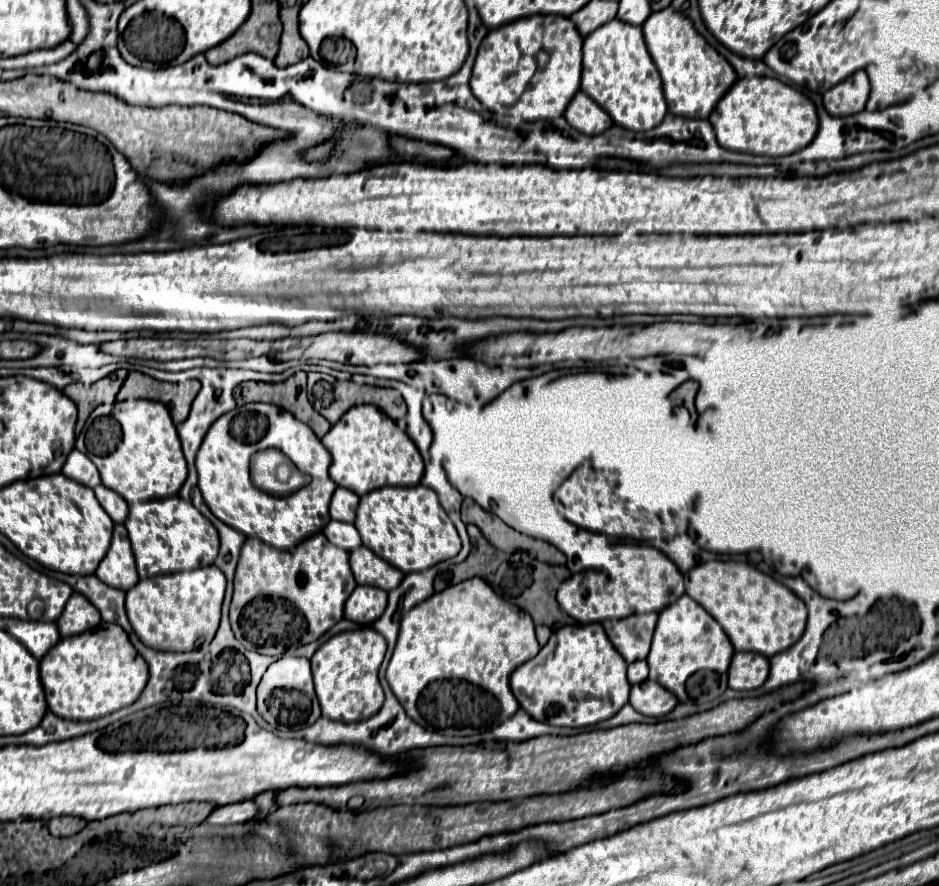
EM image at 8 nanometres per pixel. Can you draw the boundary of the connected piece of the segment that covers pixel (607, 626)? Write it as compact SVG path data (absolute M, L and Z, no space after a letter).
M648 612L648 614L632 614L620 620L604 620L602 626L612 646L630 664L636 660L644 660L648 656L656 620L658 614Z

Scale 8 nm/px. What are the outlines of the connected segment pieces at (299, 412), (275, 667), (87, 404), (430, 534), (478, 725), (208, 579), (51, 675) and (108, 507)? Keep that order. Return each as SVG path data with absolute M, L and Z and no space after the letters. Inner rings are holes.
M296 372L296 374L292 374L292 376L288 378L288 380L284 380L284 382L280 382L280 384L266 384L266 382L256 382L256 384L252 384L252 382L248 382L248 384L244 384L244 388L242 388L242 396L244 396L244 400L250 400L250 402L268 402L268 404L274 404L274 406L278 406L278 408L284 408L286 412L292 412L292 414L294 414L294 416L296 416L296 418L298 418L300 422L304 422L304 424L308 424L308 426L310 426L310 428L314 430L314 434L316 434L318 438L322 438L322 436L324 436L324 434L326 434L328 430L330 430L330 422L328 422L328 420L326 420L324 416L320 416L320 414L318 414L318 412L316 412L316 410L312 408L312 404L308 402L308 396L306 396L306 372ZM248 386L256 386L256 400L250 400L250 398L246 398L246 394L244 394L244 392L248 390Z
M280 658L268 666L258 686L258 708L268 702L274 688L298 690L308 698L314 698L314 684L308 658ZM266 698L266 700L264 700Z
M116 370L114 374L98 380L96 384L84 386L80 382L70 384L64 388L64 394L76 402L78 406L78 430L82 430L84 422L88 420L90 412L100 406L100 404L108 404L116 400L116 394L120 390L120 386L124 384L128 376L128 370Z
M422 484L410 486L410 488L386 486L386 488L378 488L378 490L364 494L360 498L354 526L358 528L358 532L362 536L362 544L366 548L370 548L372 552L376 552L376 556L380 556L382 560L388 560L388 564L394 564L396 568L400 568L406 574L416 572L416 570L426 570L442 560L454 558L460 552L460 536L458 536L452 520L440 506L436 492L432 492L432 488L422 486Z
M470 578L432 594L404 616L392 660L386 668L386 680L408 716L422 728L444 736L472 736L502 724L518 710L510 690L510 674L538 652L540 644L534 636L530 614L502 600L482 578Z
M204 566L190 572L180 574L164 574L154 578L144 578L136 586L126 592L126 612L136 636L154 650L170 650L170 652L190 652L200 648L204 642L212 642L218 624L220 624L220 608L224 600L226 578L220 568Z
M100 624L78 636L60 640L40 660L40 682L48 710L68 720L96 720L136 700L148 682L148 666L132 648L118 624Z
M102 484L96 486L94 492L96 492L96 498L98 498L100 506L106 510L106 514L108 514L116 524L122 524L122 522L126 520L126 516L128 516L128 502L126 502L122 496L118 496L116 492L112 492L110 488L102 486Z

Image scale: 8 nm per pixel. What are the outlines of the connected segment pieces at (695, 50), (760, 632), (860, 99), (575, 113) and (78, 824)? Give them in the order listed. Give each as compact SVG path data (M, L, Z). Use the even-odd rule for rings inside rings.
M672 6L652 12L642 24L648 52L662 76L664 98L668 110L676 116L708 118L714 104L736 82L736 72L724 56L720 56L696 30L688 16L676 12Z
M710 560L710 562L698 564L684 574L684 588L692 600L702 604L704 610L708 610L708 614L718 620L718 624L724 628L724 632L730 638L736 652L758 652L758 654L770 658L776 652L784 652L784 648L790 648L796 640L800 640L800 636L806 628L804 602L792 590L788 590L784 584L776 582L772 576L756 570L754 566L750 566L746 562Z
M864 70L830 88L824 94L824 108L832 116L852 116L864 110L870 94L870 82Z
M578 90L570 100L568 108L564 110L564 118L568 120L568 124L572 124L572 128L590 136L604 132L604 128L610 128L614 124L612 118L582 90Z
M62 816L62 818L54 818L52 820L54 836L72 836L78 830L82 830L84 826L86 826L86 820L72 818L72 816Z

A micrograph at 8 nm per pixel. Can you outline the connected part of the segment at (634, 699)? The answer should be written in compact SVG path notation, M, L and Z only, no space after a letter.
M644 680L632 686L630 704L634 706L636 712L644 716L660 718L666 716L678 704L678 698L672 692L668 692L664 686L656 684L654 680Z

